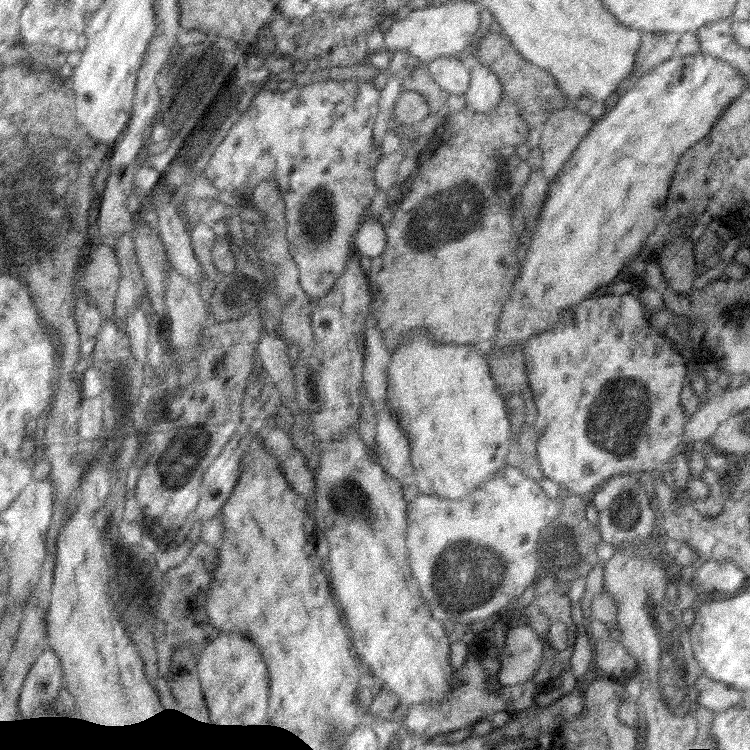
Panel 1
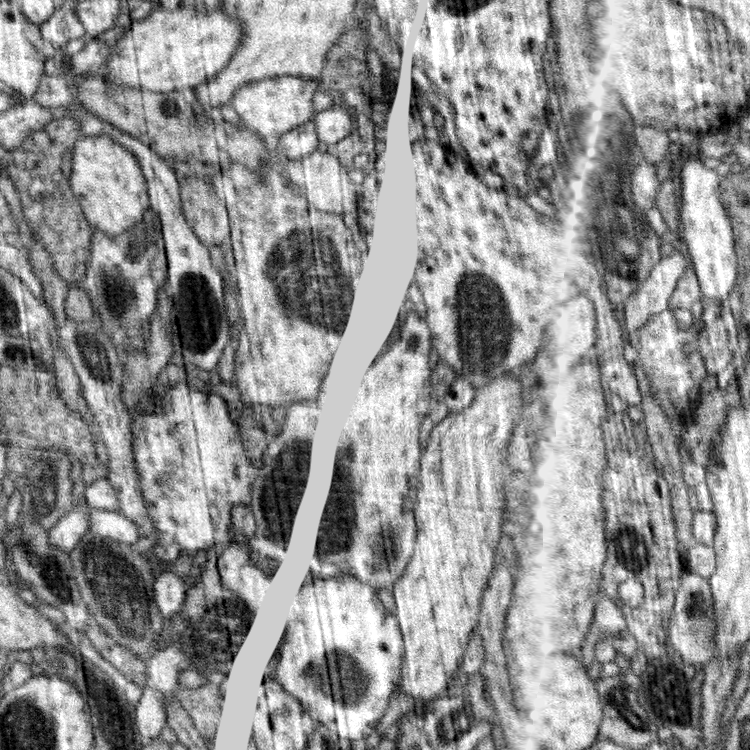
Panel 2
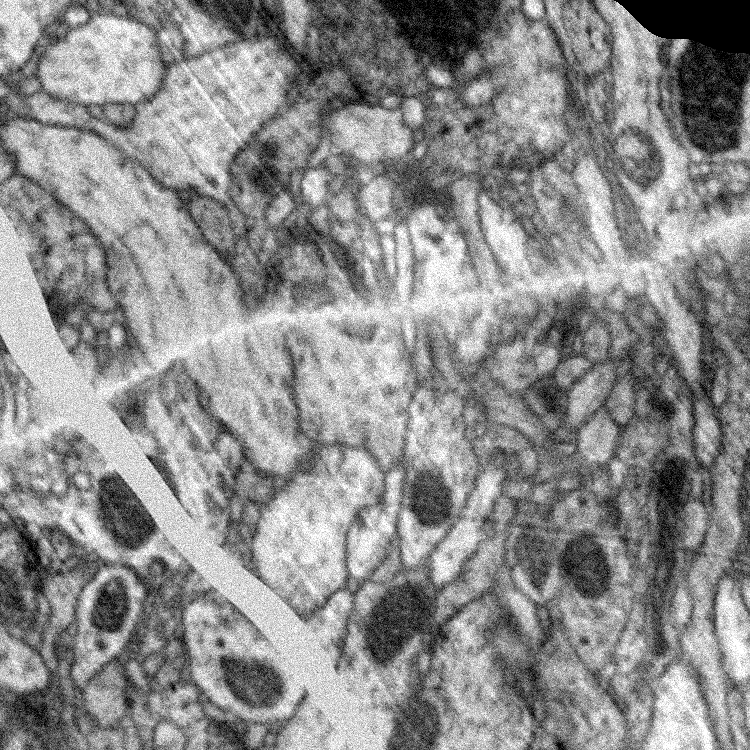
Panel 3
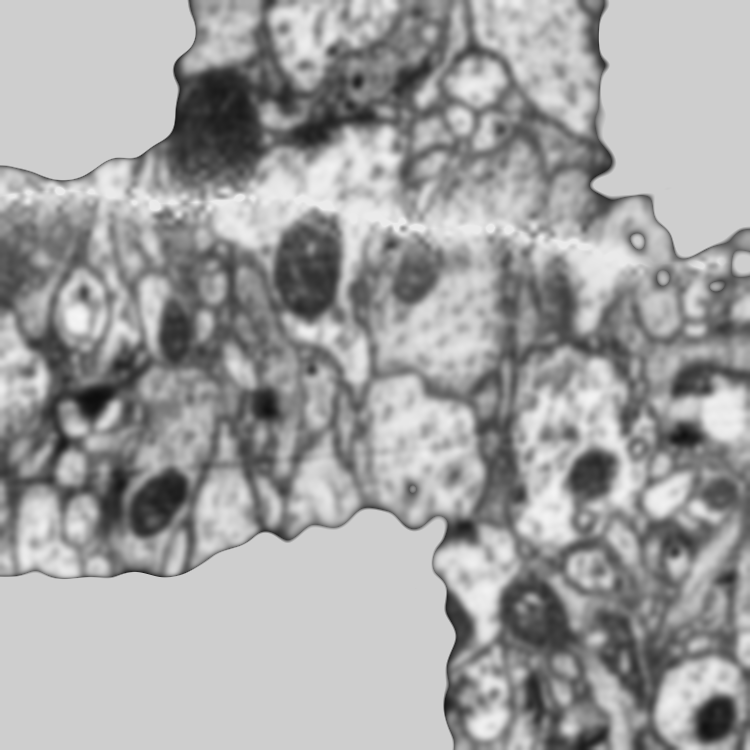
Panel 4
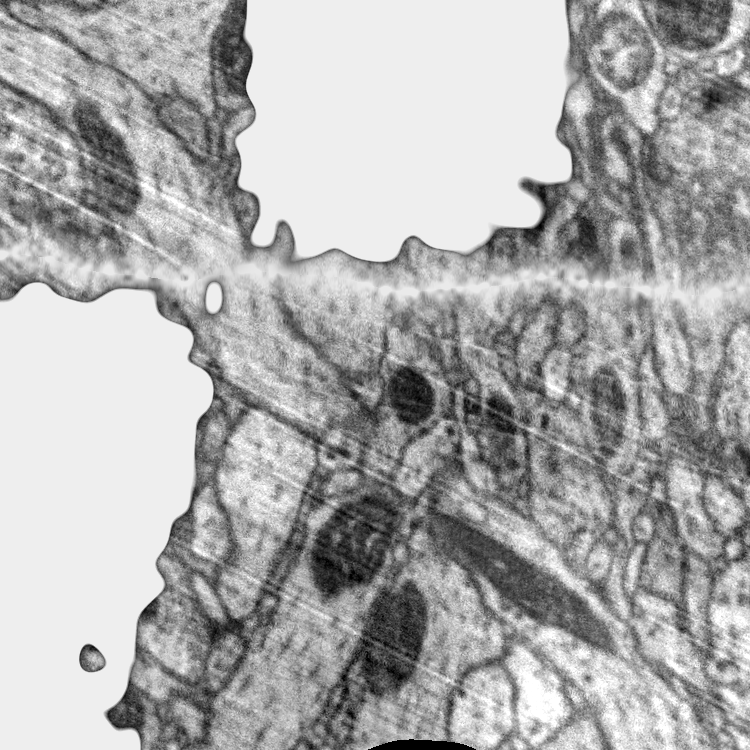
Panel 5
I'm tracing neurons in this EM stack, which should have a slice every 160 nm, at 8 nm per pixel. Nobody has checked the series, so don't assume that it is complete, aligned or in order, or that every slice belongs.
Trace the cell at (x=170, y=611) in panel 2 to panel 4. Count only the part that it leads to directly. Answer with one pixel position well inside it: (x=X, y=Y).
(x=590, y=570)

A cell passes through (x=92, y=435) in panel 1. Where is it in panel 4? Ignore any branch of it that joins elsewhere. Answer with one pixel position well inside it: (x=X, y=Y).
(x=72, y=467)

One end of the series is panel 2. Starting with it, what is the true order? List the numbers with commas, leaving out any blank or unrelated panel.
2, 4, 1, 3, 5

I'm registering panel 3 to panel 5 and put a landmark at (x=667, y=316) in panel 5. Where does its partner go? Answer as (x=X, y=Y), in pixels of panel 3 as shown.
(x=707, y=405)

